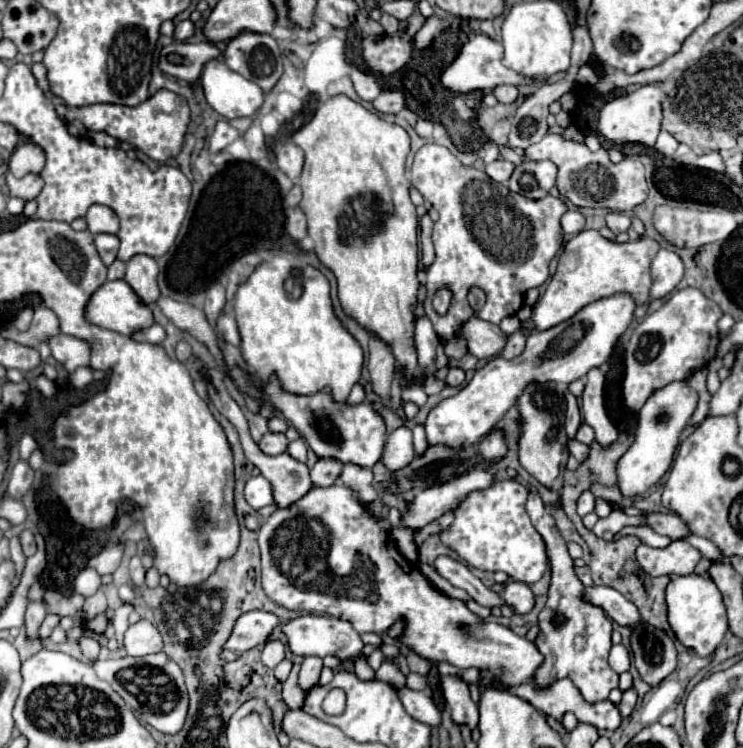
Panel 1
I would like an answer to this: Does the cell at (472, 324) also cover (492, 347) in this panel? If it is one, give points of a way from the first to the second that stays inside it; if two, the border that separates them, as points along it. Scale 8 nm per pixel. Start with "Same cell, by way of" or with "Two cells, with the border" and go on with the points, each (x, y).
Same cell, by way of (494, 341)

